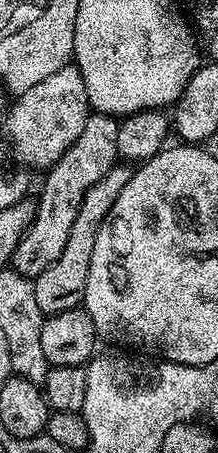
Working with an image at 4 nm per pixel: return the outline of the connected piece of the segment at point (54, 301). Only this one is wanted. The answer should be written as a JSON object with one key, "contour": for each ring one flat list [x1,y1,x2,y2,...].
{"contour":[[118,164,99,180,99,184,91,184,87,196,83,196,83,204,79,204,79,213,75,216,75,224,71,224,71,233,67,236,67,245,59,255,59,260,51,264,37,278,33,279,35,288,35,301,46,316,76,310,84,303,85,289,87,288,87,272,91,272,91,252,95,252,95,239,99,236,99,228,103,220,111,212,111,204,119,200,119,192,127,184,130,167,125,164]]}

